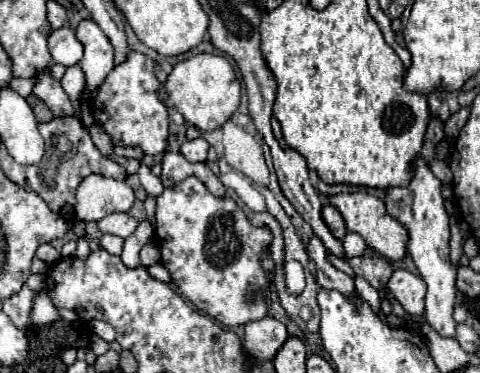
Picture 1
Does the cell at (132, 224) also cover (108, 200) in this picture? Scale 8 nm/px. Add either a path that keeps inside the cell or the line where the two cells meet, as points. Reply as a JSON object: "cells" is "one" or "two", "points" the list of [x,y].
{"cells":"two","points":[[98,223],[100,220],[102,220],[102,218],[108,216],[108,214],[113,214],[116,212],[128,213]]}

